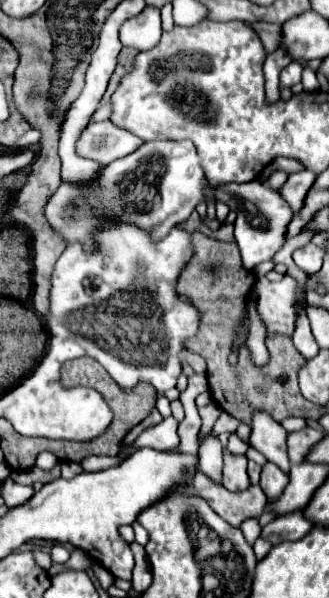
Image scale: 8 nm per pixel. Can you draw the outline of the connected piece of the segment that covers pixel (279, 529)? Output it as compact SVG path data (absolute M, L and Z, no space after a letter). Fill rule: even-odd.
M298 509L286 515L278 515L272 523L262 527L262 537L268 539L272 545L282 541L298 541L308 535L312 527L312 521L304 517L302 509Z

